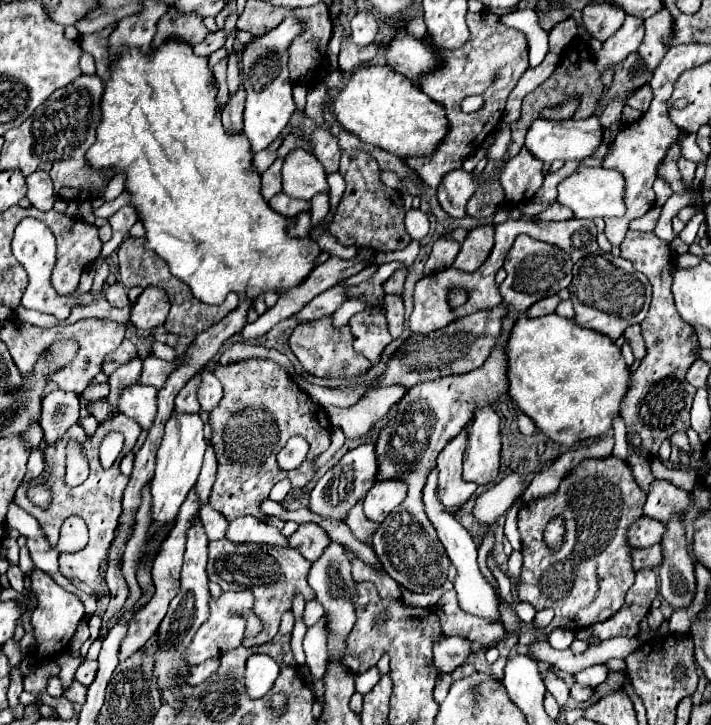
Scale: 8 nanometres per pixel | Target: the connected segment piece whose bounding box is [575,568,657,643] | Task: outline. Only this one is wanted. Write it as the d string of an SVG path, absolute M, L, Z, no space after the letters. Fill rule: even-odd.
M647 568L639 570L635 574L635 584L629 588L625 596L623 608L615 616L611 616L611 620L605 620L603 624L595 624L591 628L575 632L576 638L589 643L591 638L603 641L615 636L637 636L639 622L649 614L649 608L655 596L657 596L655 572Z

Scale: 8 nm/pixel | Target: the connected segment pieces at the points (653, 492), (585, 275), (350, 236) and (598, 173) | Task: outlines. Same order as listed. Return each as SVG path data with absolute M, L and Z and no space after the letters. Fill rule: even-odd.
M655 480L647 492L643 514L659 522L667 522L673 512L679 512L679 516L683 516L687 504L689 494L685 490L673 486L667 480Z
M595 250L573 266L573 280L569 284L571 302L577 312L575 322L611 336L611 340L621 338L627 326L639 324L649 310L651 284L649 280L633 268L625 258L615 258L611 252Z
M353 149L342 152L340 159L339 174L345 178L347 188L341 198L339 210L329 224L329 232L345 246L373 246L379 252L391 252L391 250L403 250L411 238L405 232L403 218L405 208L401 194L397 190L389 190L381 178L379 178L379 166L373 156L367 152L353 154Z
M579 164L573 174L569 174L559 184L559 196L557 202L561 206L567 206L575 212L577 218L613 218L625 214L625 202L623 202L623 186L625 180L619 172L607 170L607 168L589 168Z

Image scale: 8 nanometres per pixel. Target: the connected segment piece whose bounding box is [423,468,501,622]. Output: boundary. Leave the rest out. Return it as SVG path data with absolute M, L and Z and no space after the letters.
M433 468L427 476L427 484L425 484L425 490L423 490L423 502L425 502L425 512L427 512L429 520L433 522L435 530L437 530L437 536L439 536L451 564L457 568L457 578L453 580L453 584L455 584L455 592L457 592L457 598L459 598L459 606L467 614L475 614L475 616L487 618L491 622L501 622L501 612L499 612L501 598L495 592L495 588L485 580L485 576L481 574L481 570L477 566L477 546L475 546L471 534L451 514L447 514L443 510L441 502L437 500L435 488L437 488L437 470Z

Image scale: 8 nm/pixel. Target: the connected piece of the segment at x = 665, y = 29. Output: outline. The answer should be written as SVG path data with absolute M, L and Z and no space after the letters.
M661 8L655 16L645 20L645 38L637 48L637 54L643 56L643 60L651 70L655 70L655 66L669 48L665 38L671 34L671 26L673 26L673 18L667 8Z

